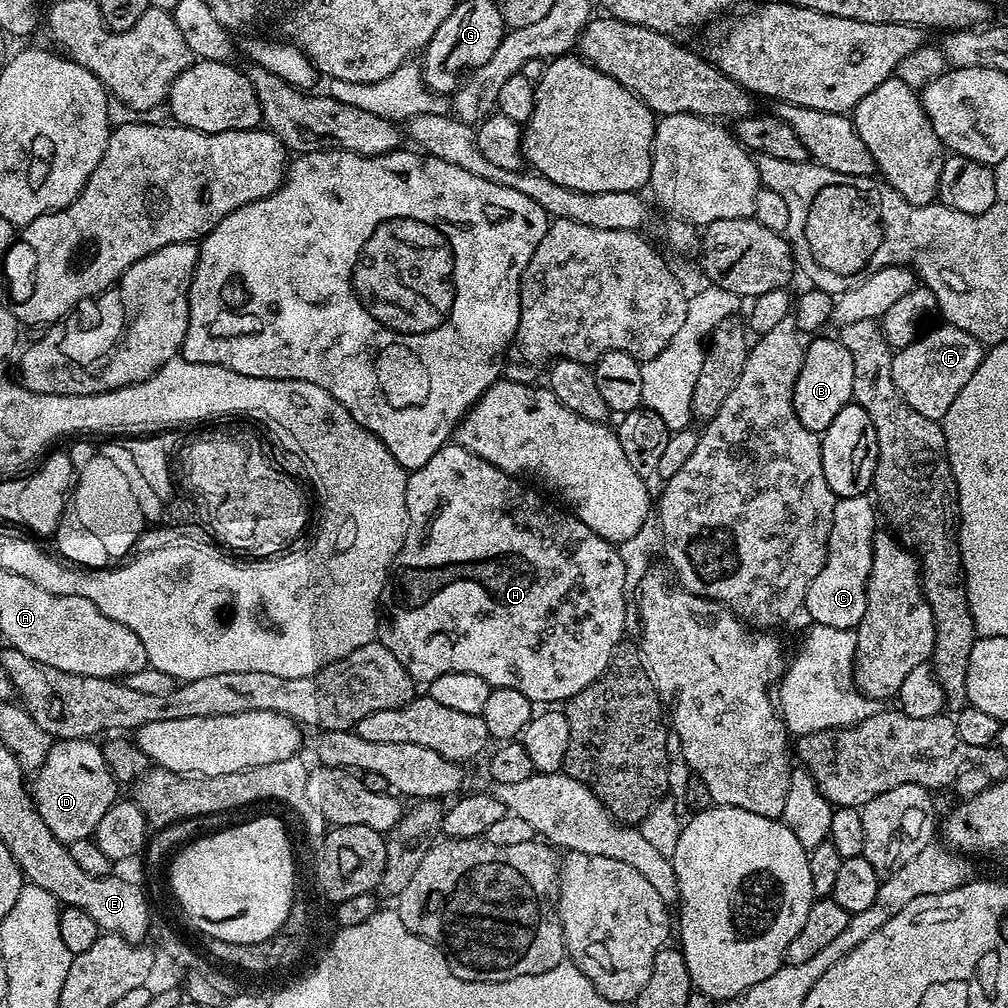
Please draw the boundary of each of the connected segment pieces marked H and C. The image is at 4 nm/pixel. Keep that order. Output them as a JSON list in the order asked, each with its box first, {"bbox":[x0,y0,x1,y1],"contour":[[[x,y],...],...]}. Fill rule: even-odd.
[{"bbox":[378,442,629,706],"contour":[[[454,442],[444,444],[442,450],[438,450],[438,454],[434,454],[434,458],[430,458],[430,462],[426,462],[426,466],[418,466],[408,472],[408,481],[406,482],[408,525],[406,526],[406,534],[404,535],[402,546],[398,550],[398,554],[394,558],[390,569],[390,579],[386,585],[386,603],[378,616],[378,642],[382,646],[386,646],[386,650],[390,650],[390,654],[394,654],[394,658],[398,658],[398,662],[402,662],[402,666],[406,666],[406,670],[412,675],[413,681],[420,682],[421,680],[421,682],[427,682],[434,678],[440,678],[442,674],[452,674],[454,672],[458,674],[478,674],[478,678],[485,680],[492,689],[509,688],[510,690],[519,690],[521,694],[526,694],[526,698],[530,698],[537,705],[556,706],[561,702],[566,702],[574,694],[586,690],[586,686],[590,686],[595,682],[608,669],[609,664],[612,662],[612,657],[617,655],[618,649],[621,647],[621,645],[619,646],[620,639],[624,636],[624,623],[628,620],[628,604],[624,601],[624,590],[629,587],[619,547],[611,544],[606,538],[594,534],[594,530],[590,530],[590,526],[586,526],[586,522],[582,522],[577,516],[573,516],[571,511],[565,510],[563,507],[560,507],[561,509],[555,508],[550,501],[543,500],[535,492],[535,490],[537,491],[535,487],[532,487],[532,489],[527,488],[527,486],[532,487],[525,483],[523,479],[506,475],[502,470],[498,470],[498,466],[486,462],[486,458],[478,458],[478,454],[470,454],[470,450],[466,450]]]},{"bbox":[803,495,878,629],"contour":[[[867,495],[854,498],[839,498],[834,506],[834,522],[830,526],[830,538],[826,550],[826,562],[822,570],[810,582],[810,590],[804,599],[803,611],[808,612],[809,621],[822,626],[838,626],[839,628],[856,629],[862,622],[862,614],[866,614],[868,601],[868,579],[872,565],[872,539],[875,538],[878,525],[878,508]]]}]

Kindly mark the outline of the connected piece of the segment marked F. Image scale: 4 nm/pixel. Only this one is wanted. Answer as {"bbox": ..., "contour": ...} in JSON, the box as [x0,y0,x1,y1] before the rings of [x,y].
{"bbox":[892,322,986,421],"contour":[[[943,322],[937,324],[937,328],[929,327],[917,340],[910,342],[910,346],[899,349],[893,355],[892,377],[904,401],[914,406],[918,414],[943,421],[946,410],[950,410],[954,398],[958,398],[962,386],[970,382],[974,370],[978,370],[984,360],[986,348],[966,334],[966,330],[958,330],[958,326]]]}

